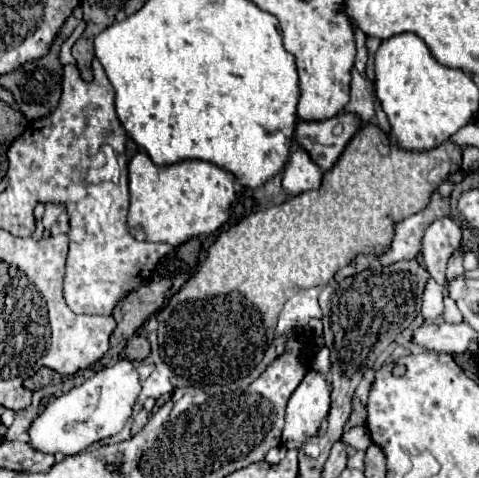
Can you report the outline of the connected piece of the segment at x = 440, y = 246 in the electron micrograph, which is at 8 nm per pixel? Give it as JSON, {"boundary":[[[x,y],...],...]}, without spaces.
{"boundary":[[[438,218],[428,226],[422,242],[422,258],[428,266],[432,278],[444,286],[446,284],[446,262],[462,240],[462,230],[452,218]]]}

